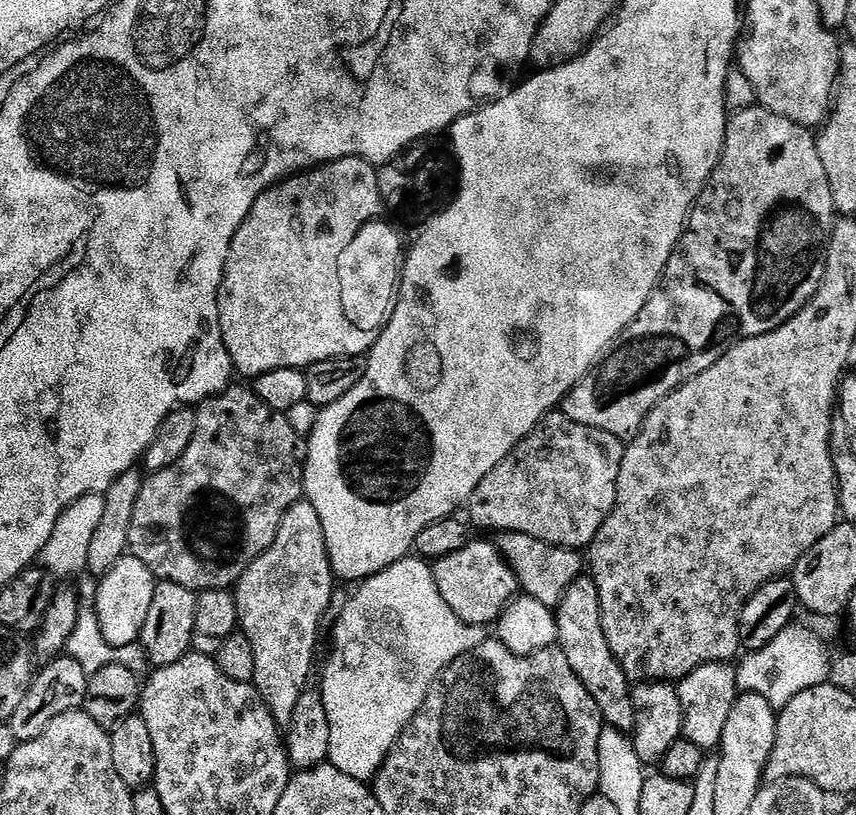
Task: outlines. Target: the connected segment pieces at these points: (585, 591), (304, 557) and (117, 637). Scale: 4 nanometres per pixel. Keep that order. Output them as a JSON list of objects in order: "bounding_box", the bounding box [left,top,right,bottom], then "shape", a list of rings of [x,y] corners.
[{"bounding_box":[554,574,636,734],"shape":[[[585,574],[570,582],[570,590],[562,594],[562,602],[554,609],[554,615],[558,646],[566,654],[566,662],[570,662],[570,670],[578,674],[582,686],[590,690],[590,698],[598,702],[598,710],[605,725],[625,734],[631,733],[636,711],[630,681],[614,658],[610,642],[606,642],[606,634],[602,630],[602,602],[598,598],[598,586],[591,575]]]},{"bounding_box":[234,498,338,726],"shape":[[[301,498],[296,505],[286,514],[286,518],[282,518],[282,526],[278,526],[278,538],[274,538],[274,542],[270,546],[270,550],[266,550],[256,561],[253,562],[242,574],[240,581],[236,583],[234,595],[238,604],[238,625],[239,631],[246,634],[246,638],[250,638],[250,646],[254,646],[254,678],[252,683],[256,689],[262,694],[262,698],[266,702],[266,706],[270,710],[270,714],[274,714],[277,724],[287,726],[290,724],[294,713],[294,706],[297,705],[298,698],[301,698],[305,689],[309,687],[308,679],[312,676],[312,659],[316,656],[316,643],[320,640],[320,624],[325,619],[327,610],[331,605],[333,592],[338,588],[338,581],[332,575],[332,567],[330,566],[330,558],[326,550],[326,534],[322,534],[322,518],[318,518],[318,510],[314,510],[314,506],[307,498]]]},{"bounding_box":[94,554,157,648],"shape":[[[125,554],[105,576],[99,577],[97,584],[100,585],[96,588],[94,611],[104,641],[111,648],[125,648],[139,641],[142,622],[146,622],[146,614],[150,611],[150,598],[154,598],[157,583],[150,569],[131,554]]]}]

